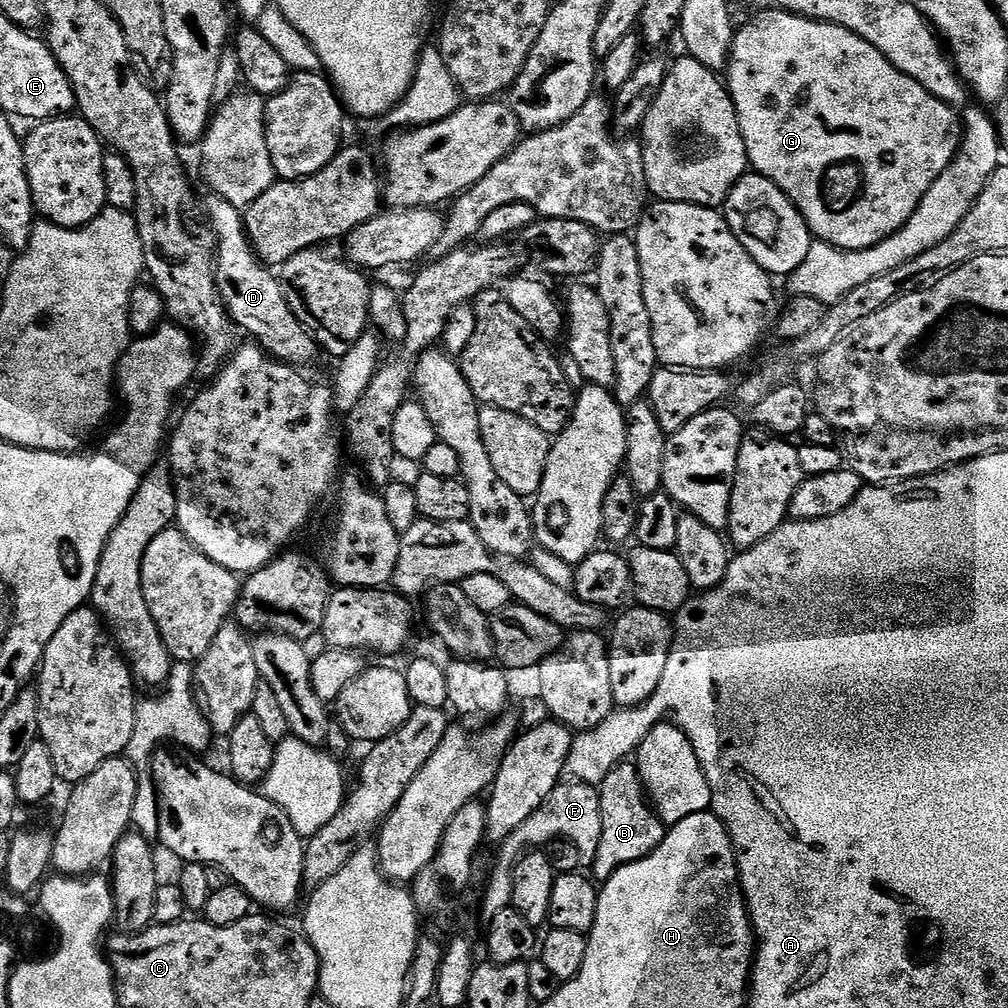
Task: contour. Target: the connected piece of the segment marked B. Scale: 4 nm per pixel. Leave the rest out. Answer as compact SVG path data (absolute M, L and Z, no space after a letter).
M625 762L606 774L606 778L598 786L600 794L600 813L602 814L602 838L598 842L598 854L591 861L591 875L603 882L630 862L638 862L650 855L662 842L666 825L656 815L655 808L646 802L644 783L640 780L640 772L635 763Z

